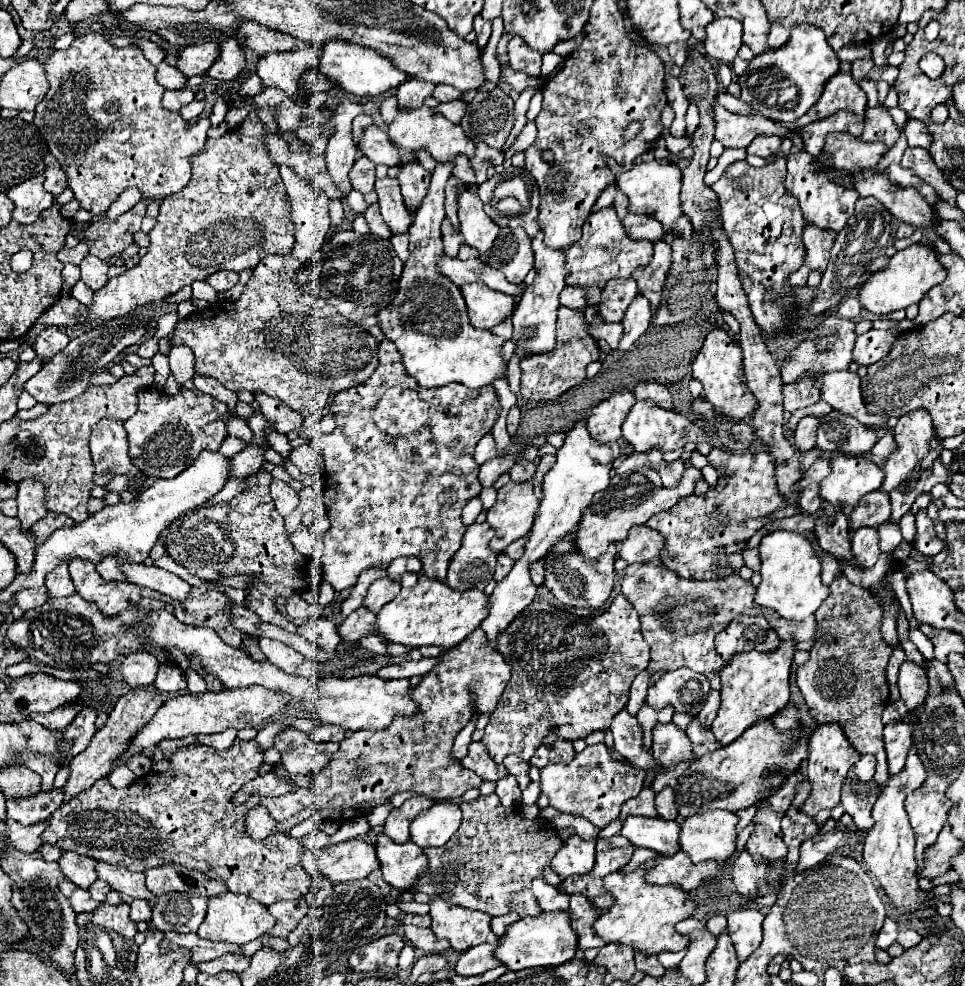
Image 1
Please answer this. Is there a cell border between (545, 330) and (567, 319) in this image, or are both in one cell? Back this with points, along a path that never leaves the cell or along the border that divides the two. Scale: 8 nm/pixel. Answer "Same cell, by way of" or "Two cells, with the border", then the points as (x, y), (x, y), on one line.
Two cells, with the border (521, 357), (527, 356), (528, 354), (532, 355), (533, 353), (551, 352), (551, 349), (555, 348), (557, 334), (557, 311), (561, 305)

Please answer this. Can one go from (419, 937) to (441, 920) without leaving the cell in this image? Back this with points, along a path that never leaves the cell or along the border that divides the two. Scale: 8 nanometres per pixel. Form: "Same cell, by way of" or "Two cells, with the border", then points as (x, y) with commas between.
Two cells, with the border (430, 927), (431, 931), (436, 935), (436, 938), (446, 939), (450, 943), (451, 947)

